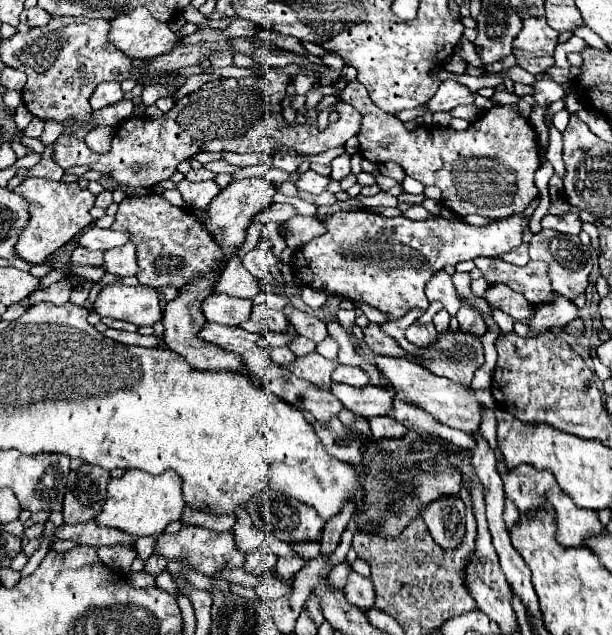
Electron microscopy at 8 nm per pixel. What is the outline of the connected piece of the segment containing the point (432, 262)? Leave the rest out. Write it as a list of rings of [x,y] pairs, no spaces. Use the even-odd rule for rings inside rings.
[[[359,209],[359,211],[335,213],[325,225],[327,225],[327,233],[323,237],[317,237],[305,243],[305,247],[297,249],[293,273],[311,289],[337,293],[347,299],[367,303],[379,309],[381,313],[385,313],[389,321],[397,321],[415,307],[423,311],[429,307],[429,301],[425,297],[425,285],[435,271],[443,269],[445,265],[457,265],[459,261],[469,261],[475,257],[499,257],[519,247],[523,243],[521,239],[523,231],[529,227],[529,215],[527,213],[513,215],[507,219],[493,221],[485,227],[475,227],[459,219],[447,221],[443,217],[431,217],[425,221],[411,221],[405,217],[385,219],[365,209]]]

